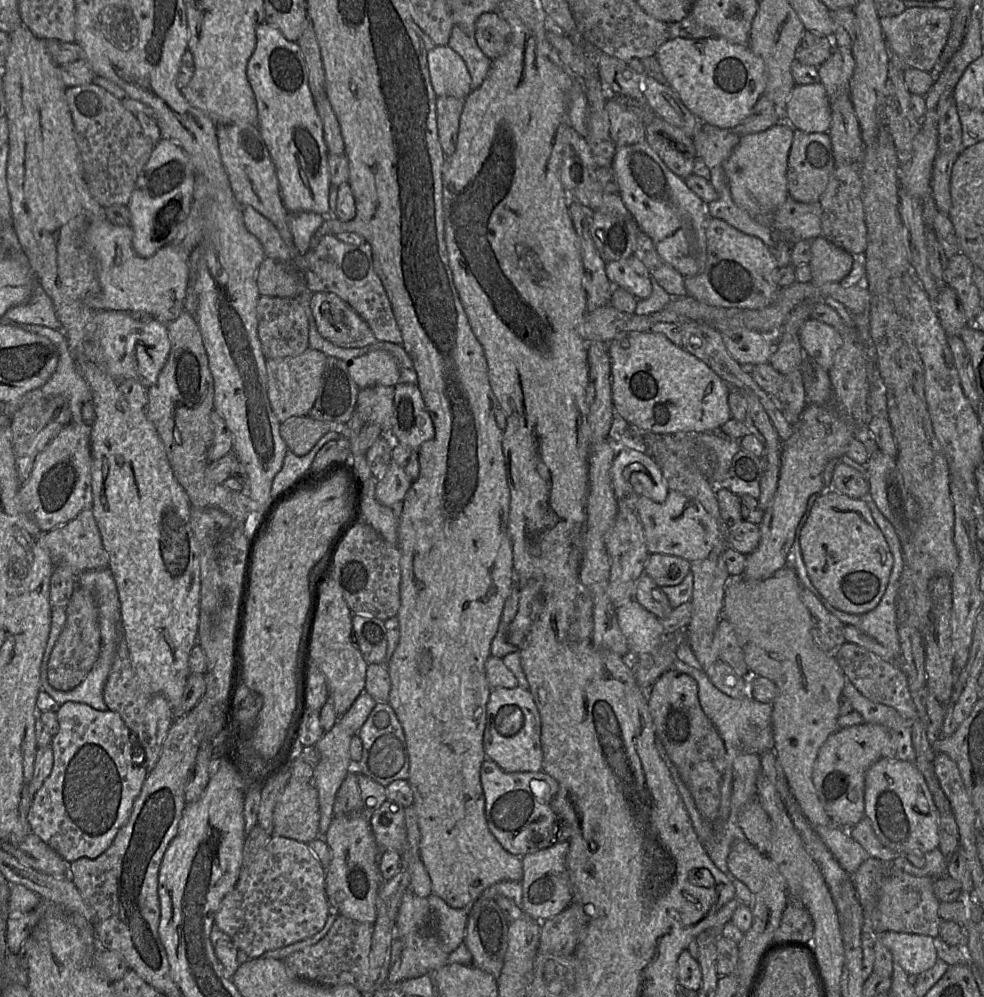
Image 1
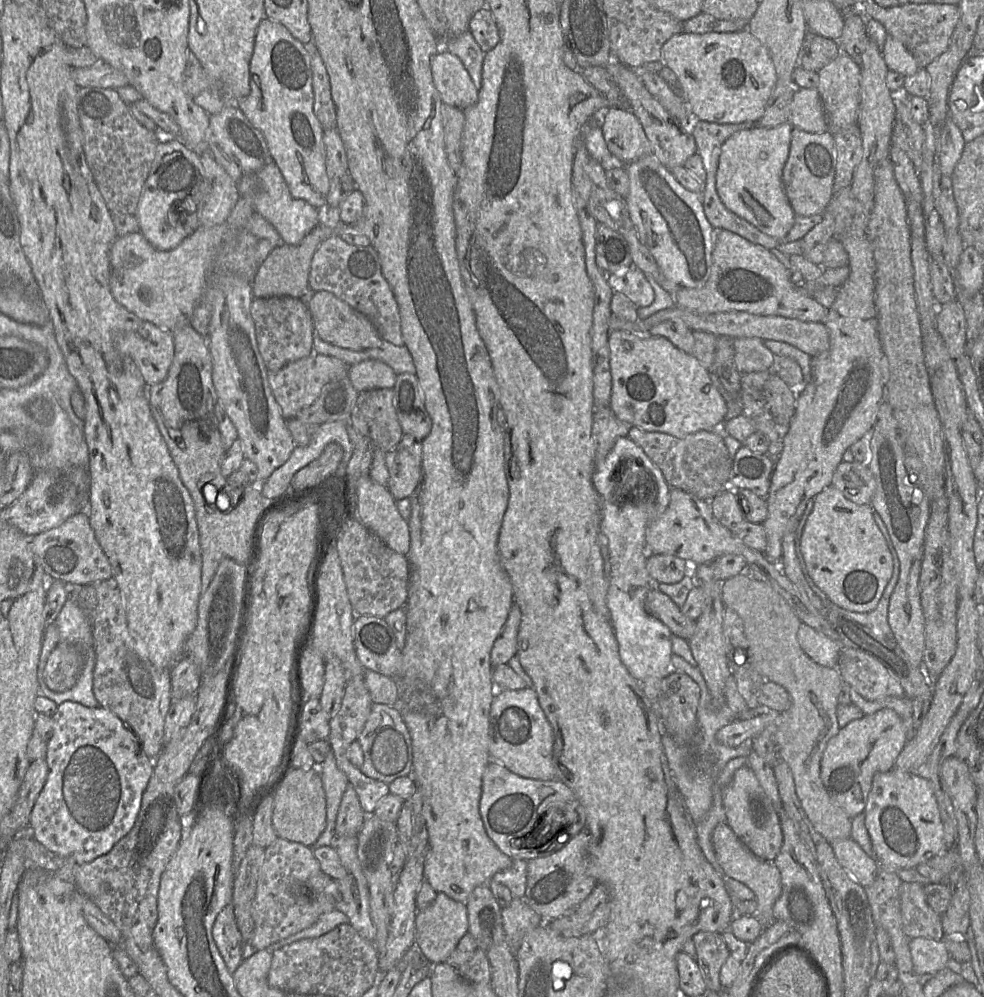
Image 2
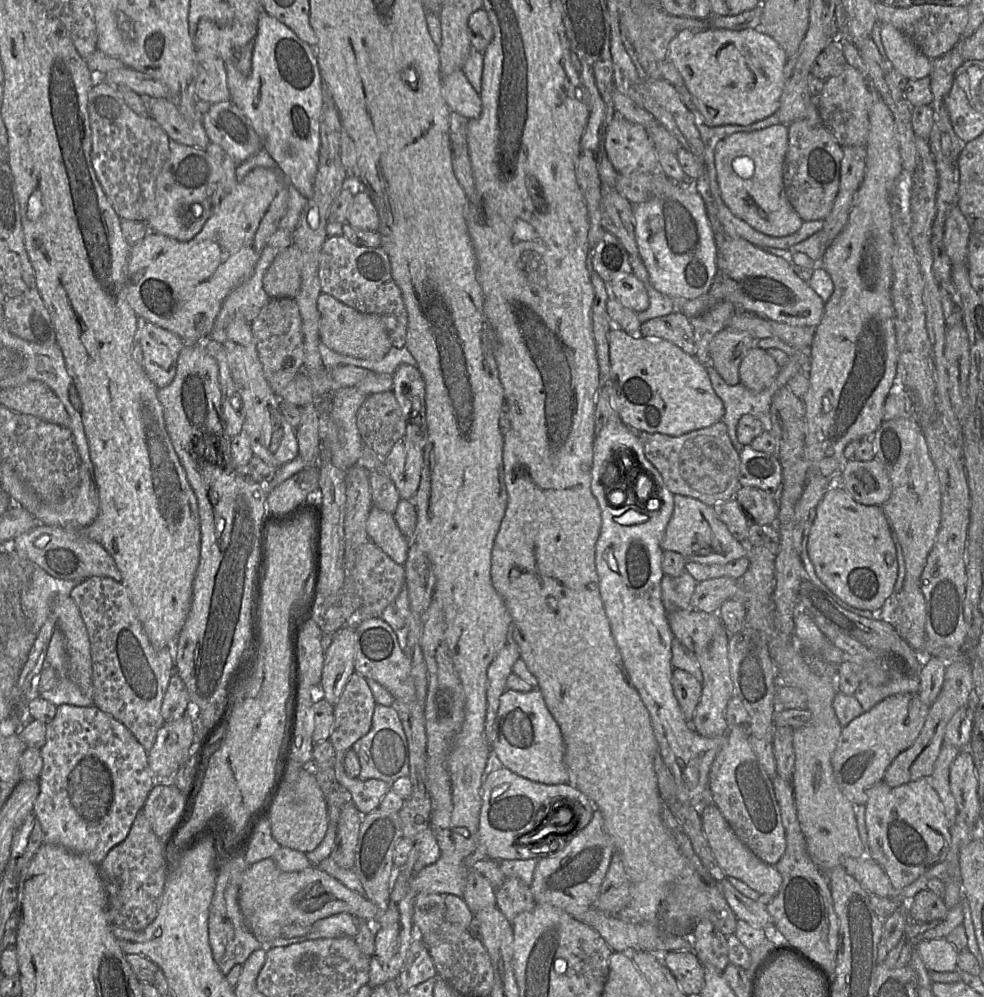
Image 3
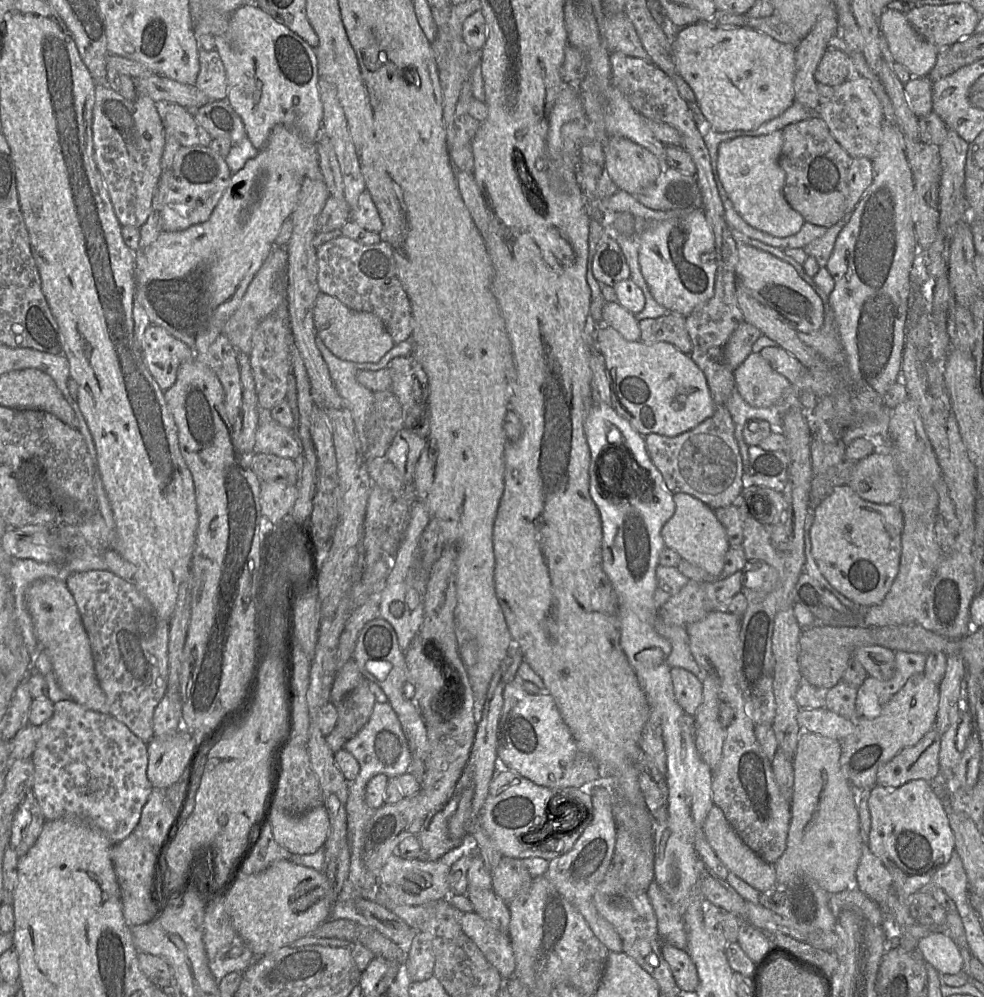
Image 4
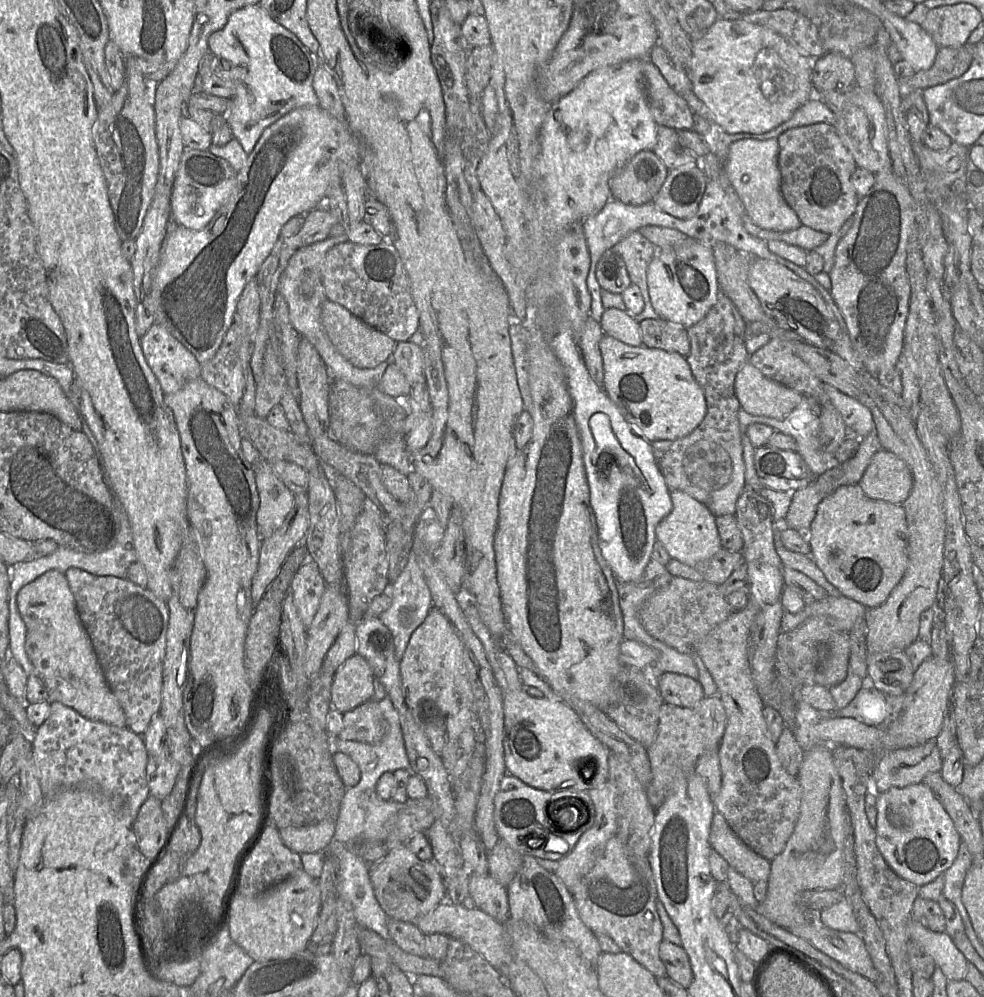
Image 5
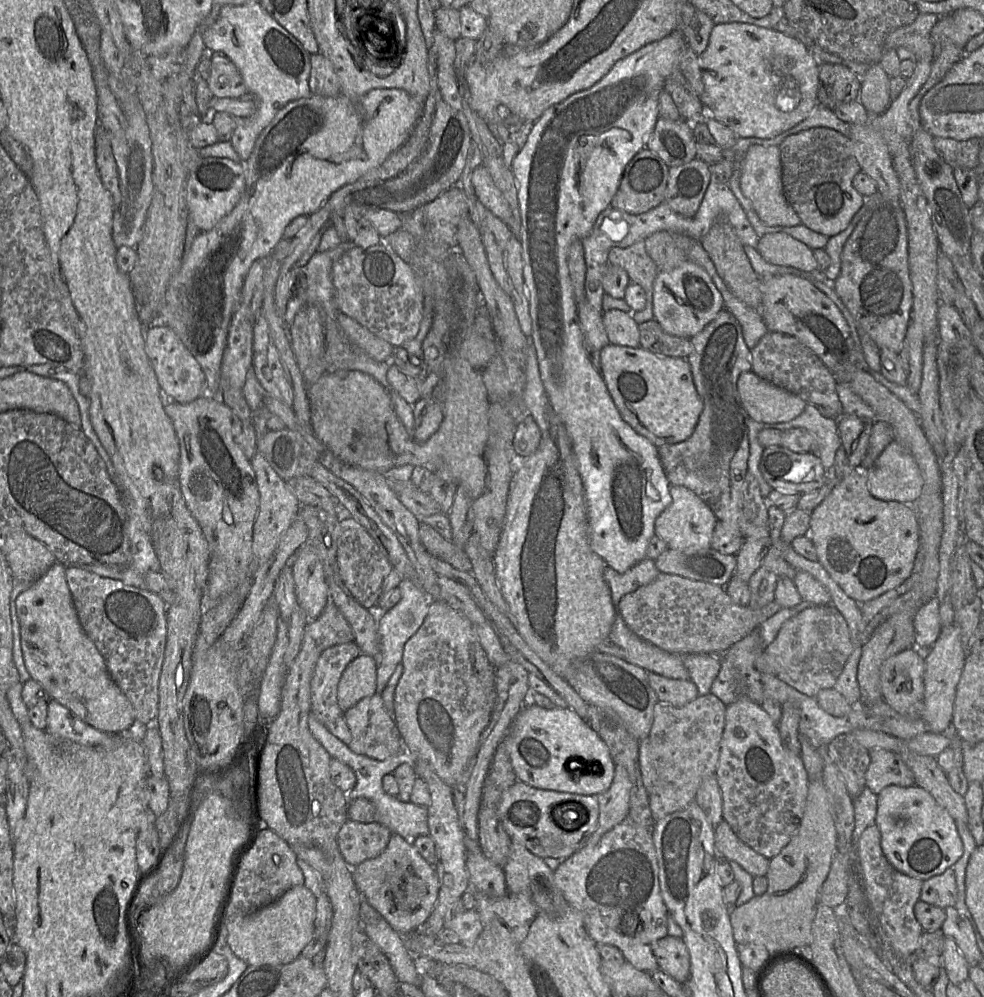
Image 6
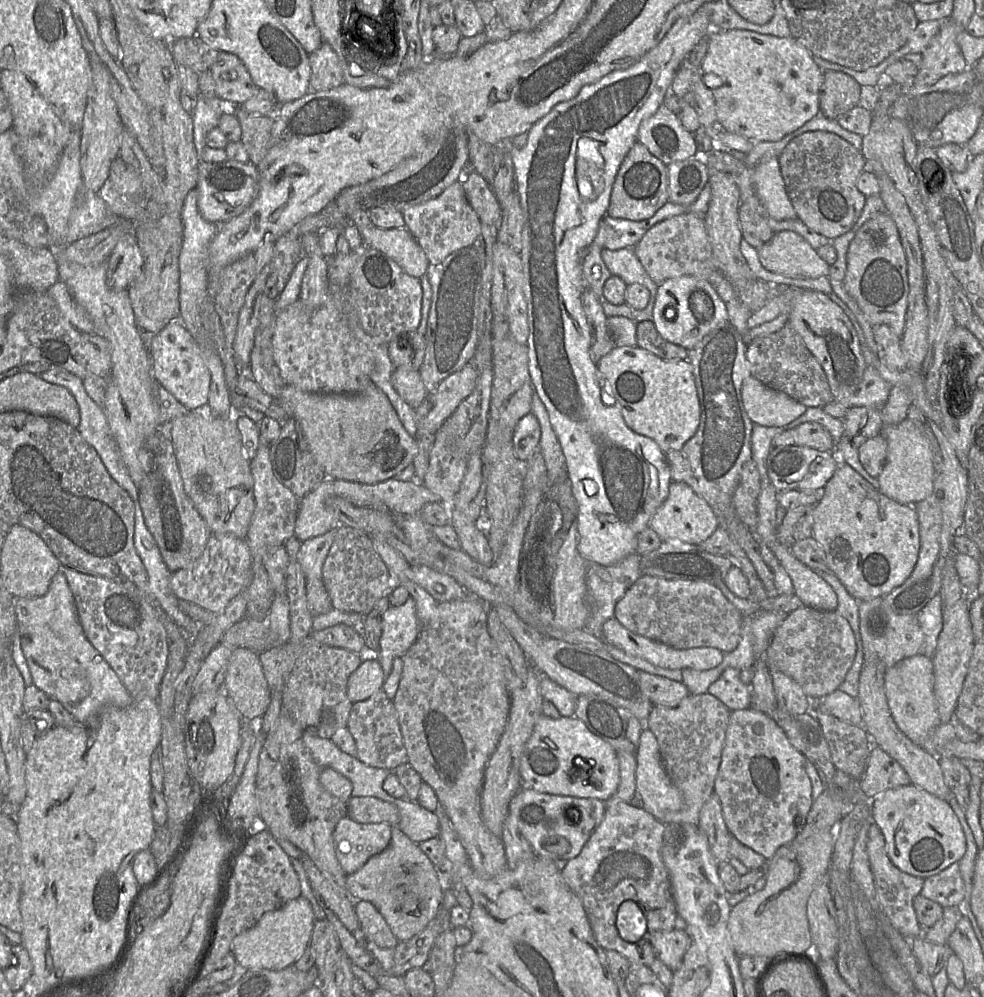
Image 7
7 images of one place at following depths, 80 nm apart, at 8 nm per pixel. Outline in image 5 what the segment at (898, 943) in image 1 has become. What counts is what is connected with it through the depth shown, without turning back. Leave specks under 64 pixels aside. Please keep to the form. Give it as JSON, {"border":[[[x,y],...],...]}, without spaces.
{"border":[[[912,918],[907,926],[910,940],[917,942],[951,981],[964,979],[968,960],[945,932],[934,932]]]}

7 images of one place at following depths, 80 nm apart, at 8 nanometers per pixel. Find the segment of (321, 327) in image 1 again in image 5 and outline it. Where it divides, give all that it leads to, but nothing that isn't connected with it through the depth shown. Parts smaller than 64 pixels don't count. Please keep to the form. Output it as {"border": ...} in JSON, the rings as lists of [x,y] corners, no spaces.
{"border":[[[327,299],[322,306],[320,317],[323,328],[334,347],[356,367],[376,367],[394,352],[397,343],[392,338],[363,322],[340,304]]]}

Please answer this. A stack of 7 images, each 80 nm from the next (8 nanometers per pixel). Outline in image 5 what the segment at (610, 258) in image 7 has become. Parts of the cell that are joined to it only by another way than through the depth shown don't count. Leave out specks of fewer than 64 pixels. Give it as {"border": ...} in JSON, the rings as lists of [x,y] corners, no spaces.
{"border":[[[634,231],[621,239],[611,249],[622,258],[631,282],[640,288],[644,298],[645,306],[641,313],[634,314],[630,310],[627,313],[638,323],[647,318],[660,318],[652,305],[647,283],[648,266],[658,248],[638,231]]]}

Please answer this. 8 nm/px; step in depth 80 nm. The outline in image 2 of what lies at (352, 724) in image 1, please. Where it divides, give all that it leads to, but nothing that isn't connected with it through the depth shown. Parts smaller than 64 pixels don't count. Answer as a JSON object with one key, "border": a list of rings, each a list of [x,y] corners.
{"border":[[[332,749],[325,760],[317,764],[326,796],[326,827],[316,843],[311,847],[332,846],[336,829],[336,818],[342,796],[349,784],[347,776],[338,768]]]}

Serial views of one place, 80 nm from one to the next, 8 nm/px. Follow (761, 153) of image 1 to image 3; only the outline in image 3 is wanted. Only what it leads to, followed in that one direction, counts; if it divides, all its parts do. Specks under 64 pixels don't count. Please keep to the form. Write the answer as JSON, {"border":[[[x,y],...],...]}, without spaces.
{"border":[[[785,124],[734,133],[719,141],[715,148],[717,183],[723,202],[735,216],[773,237],[791,235],[803,223],[785,194],[783,165],[787,149],[788,125]]]}

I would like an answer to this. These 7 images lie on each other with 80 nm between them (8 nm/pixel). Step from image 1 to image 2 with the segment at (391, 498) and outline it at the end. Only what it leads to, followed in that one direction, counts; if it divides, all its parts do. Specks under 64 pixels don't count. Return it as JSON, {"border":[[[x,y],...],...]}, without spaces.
{"border":[[[396,447],[385,455],[389,472],[389,490],[395,501],[410,498],[417,488],[422,472],[421,462],[410,452]]]}

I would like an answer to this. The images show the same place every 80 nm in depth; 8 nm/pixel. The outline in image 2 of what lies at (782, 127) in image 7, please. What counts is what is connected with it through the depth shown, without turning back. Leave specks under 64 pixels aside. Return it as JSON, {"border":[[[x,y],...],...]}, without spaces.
{"border":[[[747,29],[738,32],[681,32],[662,46],[662,61],[675,74],[695,120],[718,124],[757,123],[777,84],[767,48]]]}

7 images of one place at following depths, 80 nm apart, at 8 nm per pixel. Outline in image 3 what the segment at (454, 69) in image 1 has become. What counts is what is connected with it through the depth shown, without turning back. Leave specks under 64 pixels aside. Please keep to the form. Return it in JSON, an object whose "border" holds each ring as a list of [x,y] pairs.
{"border":[[[463,69],[442,75],[441,86],[445,101],[452,112],[467,119],[477,118],[482,111],[480,95],[469,82]]]}

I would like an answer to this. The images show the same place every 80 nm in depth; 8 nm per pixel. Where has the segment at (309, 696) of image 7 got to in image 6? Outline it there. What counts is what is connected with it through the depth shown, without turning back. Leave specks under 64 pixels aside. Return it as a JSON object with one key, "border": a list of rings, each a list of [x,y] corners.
{"border":[[[348,642],[327,648],[319,657],[311,680],[311,713],[324,725],[343,716],[337,700],[340,677],[347,665],[360,655],[355,642]]]}

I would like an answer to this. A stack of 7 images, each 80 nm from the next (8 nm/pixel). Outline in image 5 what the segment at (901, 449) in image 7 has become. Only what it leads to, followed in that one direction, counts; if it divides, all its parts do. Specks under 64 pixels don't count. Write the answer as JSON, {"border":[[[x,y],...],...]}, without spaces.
{"border":[[[879,450],[872,457],[858,482],[870,498],[903,504],[913,486],[908,465],[890,450]]]}

